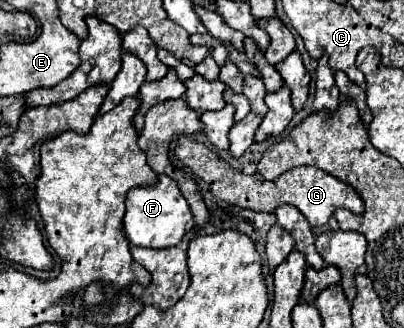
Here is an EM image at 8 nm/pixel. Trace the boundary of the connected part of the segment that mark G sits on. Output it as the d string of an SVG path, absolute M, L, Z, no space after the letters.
M179 137L177 147L175 147L175 157L185 167L189 167L195 175L199 175L209 185L211 193L217 199L243 207L243 209L273 213L277 205L293 205L307 217L311 227L323 227L333 215L333 211L337 209L349 209L355 215L363 213L363 201L357 195L357 191L351 185L339 181L337 177L317 167L295 167L295 169L285 171L277 181L265 181L259 175L245 175L245 173L231 169L229 163L223 161L217 153L213 153L209 147L205 147L203 143L197 143L191 137Z

